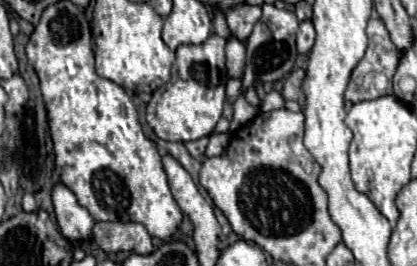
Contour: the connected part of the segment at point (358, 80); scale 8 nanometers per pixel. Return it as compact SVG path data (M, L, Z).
M370 19L368 21L368 51L366 55L362 57L362 61L356 65L356 69L352 71L352 77L350 77L350 83L348 83L348 89L344 93L344 97L350 101L350 103L360 103L360 101L368 101L368 99L378 99L378 97L384 97L384 95L392 95L392 77L394 77L394 71L398 67L398 57L396 57L396 49L388 37L388 31L382 23L382 19Z

